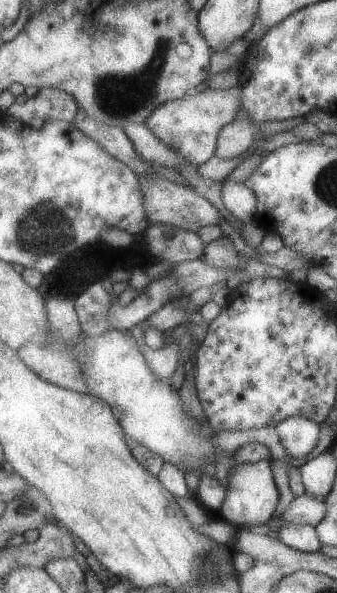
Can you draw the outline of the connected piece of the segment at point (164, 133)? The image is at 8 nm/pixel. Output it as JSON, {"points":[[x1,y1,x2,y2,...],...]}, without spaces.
{"points":[[243,83,232,89,209,88,206,91,195,91,185,98,175,99,160,106,147,124,159,138,185,155,191,164,199,166,217,155,223,129,240,118,243,108]]}

